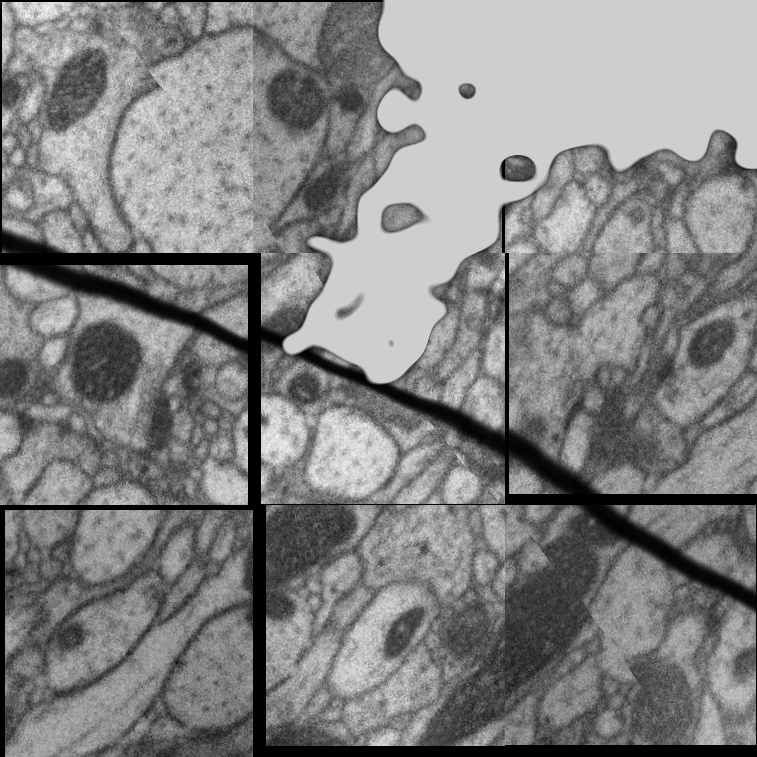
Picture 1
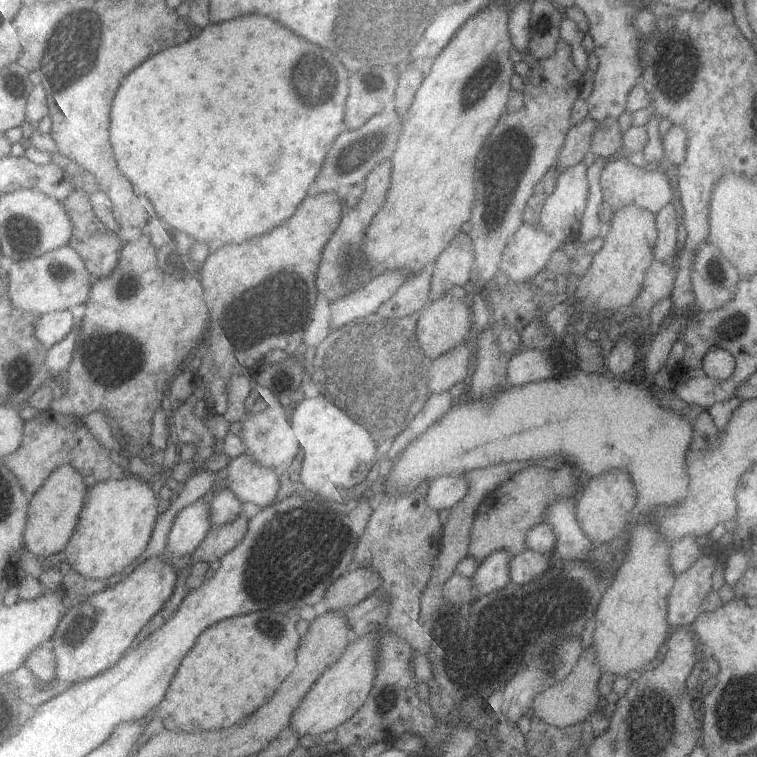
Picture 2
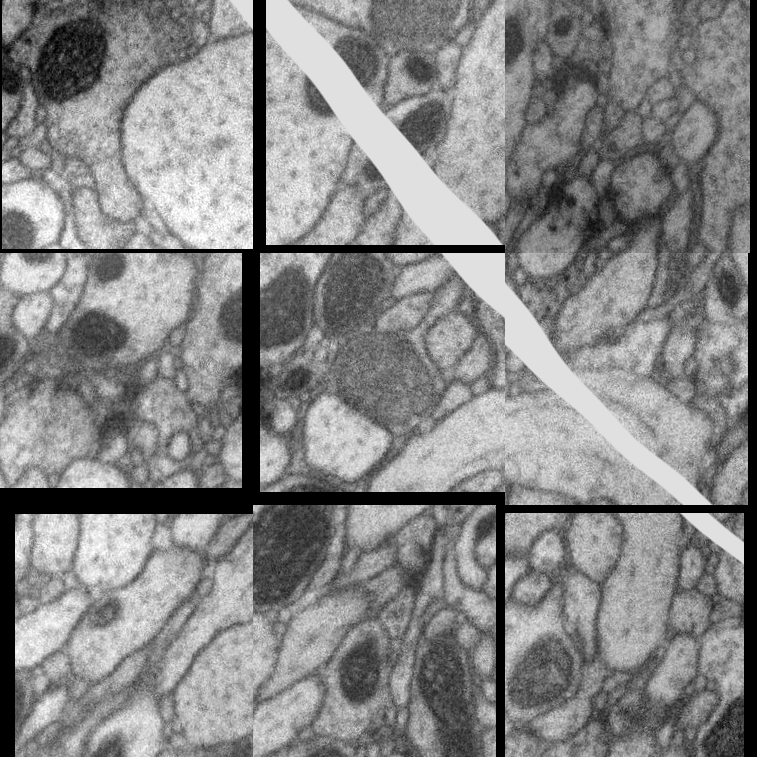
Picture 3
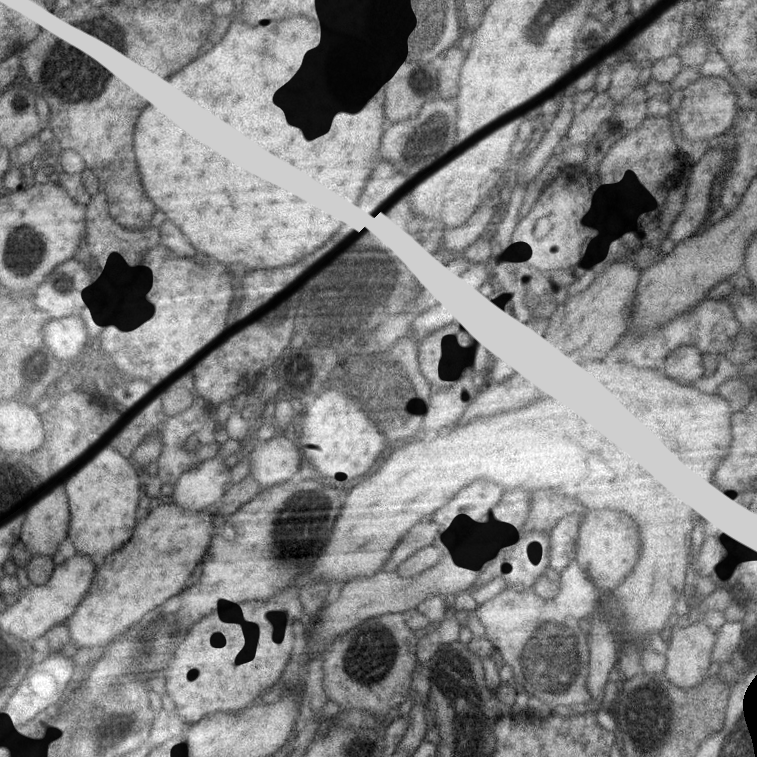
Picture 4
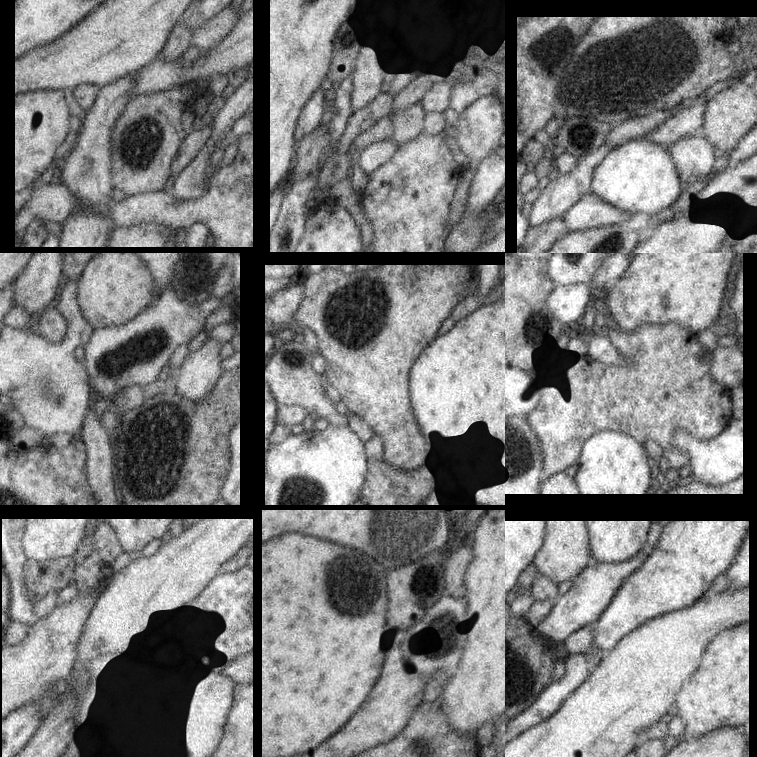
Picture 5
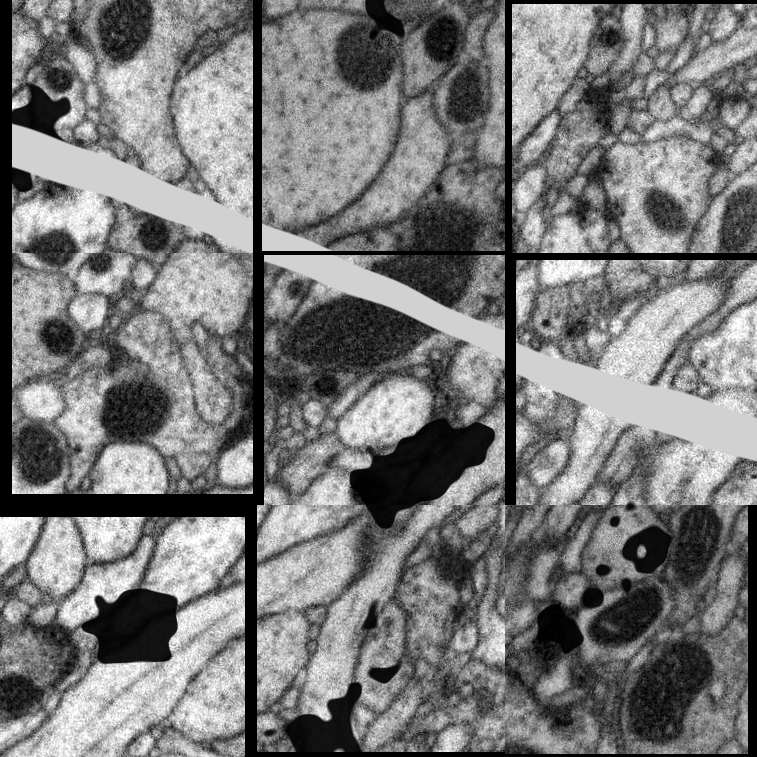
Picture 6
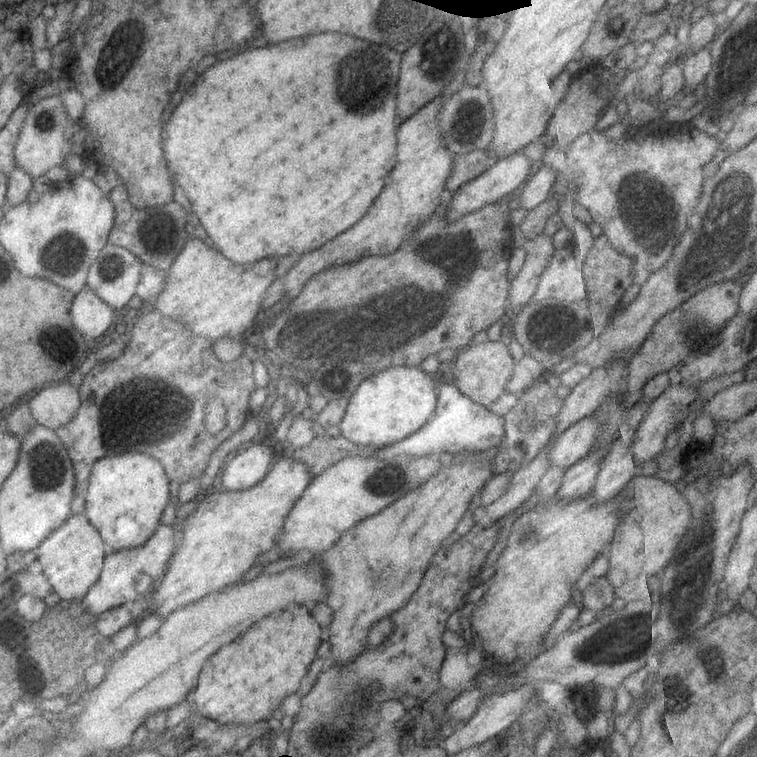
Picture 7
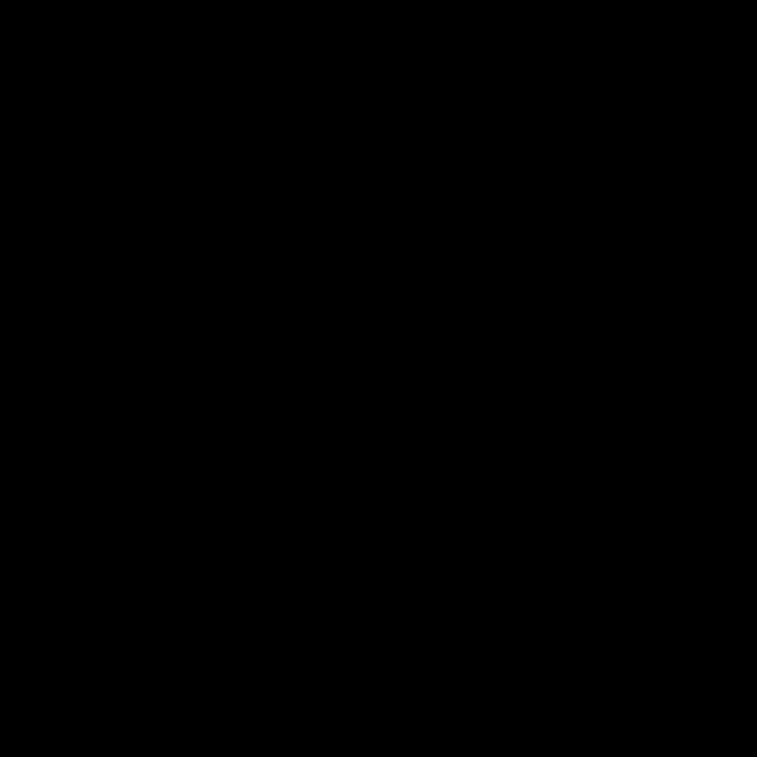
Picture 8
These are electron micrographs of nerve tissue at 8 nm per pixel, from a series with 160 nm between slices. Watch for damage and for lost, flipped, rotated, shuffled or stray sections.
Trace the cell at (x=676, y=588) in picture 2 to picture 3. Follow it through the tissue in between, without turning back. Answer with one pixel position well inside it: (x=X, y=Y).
(x=690, y=613)

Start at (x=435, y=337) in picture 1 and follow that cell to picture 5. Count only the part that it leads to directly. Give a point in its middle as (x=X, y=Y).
(x=727, y=117)

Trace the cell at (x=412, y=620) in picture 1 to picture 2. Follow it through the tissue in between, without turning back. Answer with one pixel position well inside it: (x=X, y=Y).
(x=337, y=694)

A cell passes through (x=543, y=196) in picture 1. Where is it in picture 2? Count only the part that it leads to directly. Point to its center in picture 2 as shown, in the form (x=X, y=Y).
(x=576, y=147)

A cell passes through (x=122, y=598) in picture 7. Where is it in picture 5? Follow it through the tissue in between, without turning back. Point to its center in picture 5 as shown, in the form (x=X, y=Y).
(x=593, y=589)

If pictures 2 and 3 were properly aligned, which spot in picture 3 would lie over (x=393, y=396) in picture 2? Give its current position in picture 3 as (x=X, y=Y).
(x=398, y=402)

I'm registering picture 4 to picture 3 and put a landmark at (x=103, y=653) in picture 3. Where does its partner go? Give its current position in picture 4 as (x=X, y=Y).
(x=87, y=634)

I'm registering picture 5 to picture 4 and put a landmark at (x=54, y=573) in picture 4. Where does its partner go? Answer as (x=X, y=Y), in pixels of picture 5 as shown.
(x=565, y=591)

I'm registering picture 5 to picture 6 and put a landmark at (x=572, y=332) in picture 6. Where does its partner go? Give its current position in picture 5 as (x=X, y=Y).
(x=52, y=607)

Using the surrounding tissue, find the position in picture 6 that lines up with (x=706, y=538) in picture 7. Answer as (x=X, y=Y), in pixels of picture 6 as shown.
(x=696, y=558)

